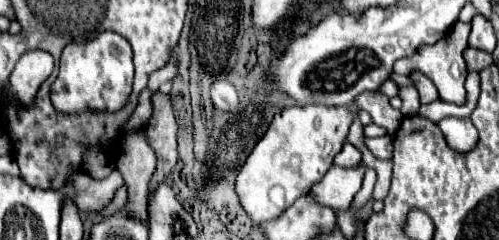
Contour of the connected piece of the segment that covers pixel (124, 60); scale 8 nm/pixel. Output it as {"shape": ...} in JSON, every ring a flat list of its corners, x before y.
{"shape":[[104,32,86,44,68,44,62,52,60,74,52,84,52,104,64,112,74,114,82,110,120,110,132,90,134,64,132,48,116,32]]}

